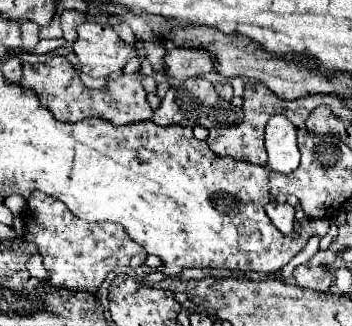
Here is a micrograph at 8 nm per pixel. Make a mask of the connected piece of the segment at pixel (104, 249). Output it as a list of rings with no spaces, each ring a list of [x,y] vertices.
[[[33,194],[27,200],[27,212],[23,216],[27,226],[27,240],[35,242],[43,256],[43,266],[49,274],[49,282],[57,288],[85,290],[97,294],[99,286],[109,272],[117,266],[141,266],[147,252],[141,244],[129,238],[123,226],[117,224],[91,224],[77,218],[63,202],[47,196]]]

